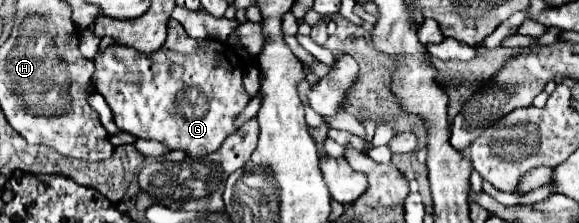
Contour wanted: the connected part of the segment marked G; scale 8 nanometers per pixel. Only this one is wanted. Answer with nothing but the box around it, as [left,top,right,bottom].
[91,18,251,158]

